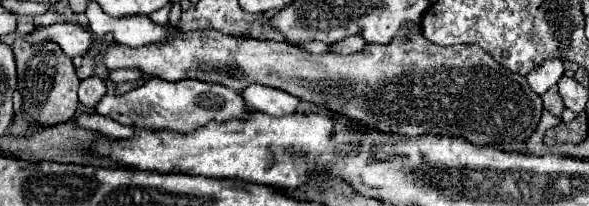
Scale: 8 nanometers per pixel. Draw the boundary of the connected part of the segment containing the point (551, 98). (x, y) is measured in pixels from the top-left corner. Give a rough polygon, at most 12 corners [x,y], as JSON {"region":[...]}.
{"region":[[556,86],[544,92],[542,102],[548,112],[560,118],[564,110]]}

